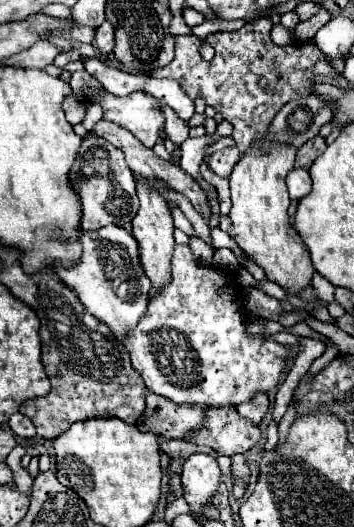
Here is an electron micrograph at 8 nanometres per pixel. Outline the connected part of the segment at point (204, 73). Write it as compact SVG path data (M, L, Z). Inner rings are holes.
M258 18L256 22L244 24L240 30L210 34L206 42L216 50L210 62L196 56L200 54L202 40L196 36L186 36L180 42L180 46L184 48L178 46L178 58L174 54L174 60L168 66L162 66L152 72L154 78L178 80L186 88L190 98L202 96L206 104L210 104L216 112L220 112L224 120L228 120L234 126L232 138L242 154L246 148L250 148L254 138L260 132L264 132L264 128L268 128L268 122L272 122L276 112L286 102L310 94L308 88L312 86L312 76L314 76L312 64L324 58L324 54L318 52L314 42L298 42L296 46L292 44L276 46L270 40L270 30L272 30L272 20ZM218 70L222 72L222 76L218 76ZM240 94L242 98L234 98Z

